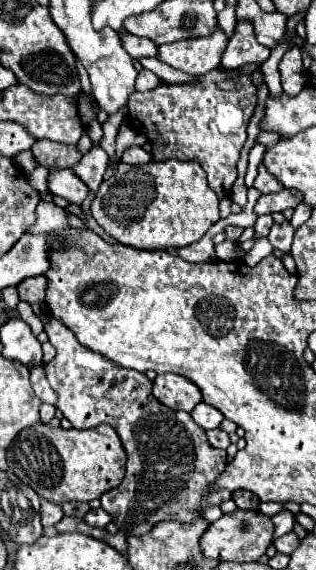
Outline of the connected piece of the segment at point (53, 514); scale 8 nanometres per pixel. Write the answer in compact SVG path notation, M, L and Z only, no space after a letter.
M41 500L41 524L43 528L49 528L49 526L55 526L61 518L63 518L63 508L61 504L55 504L55 502L47 502L47 500Z

